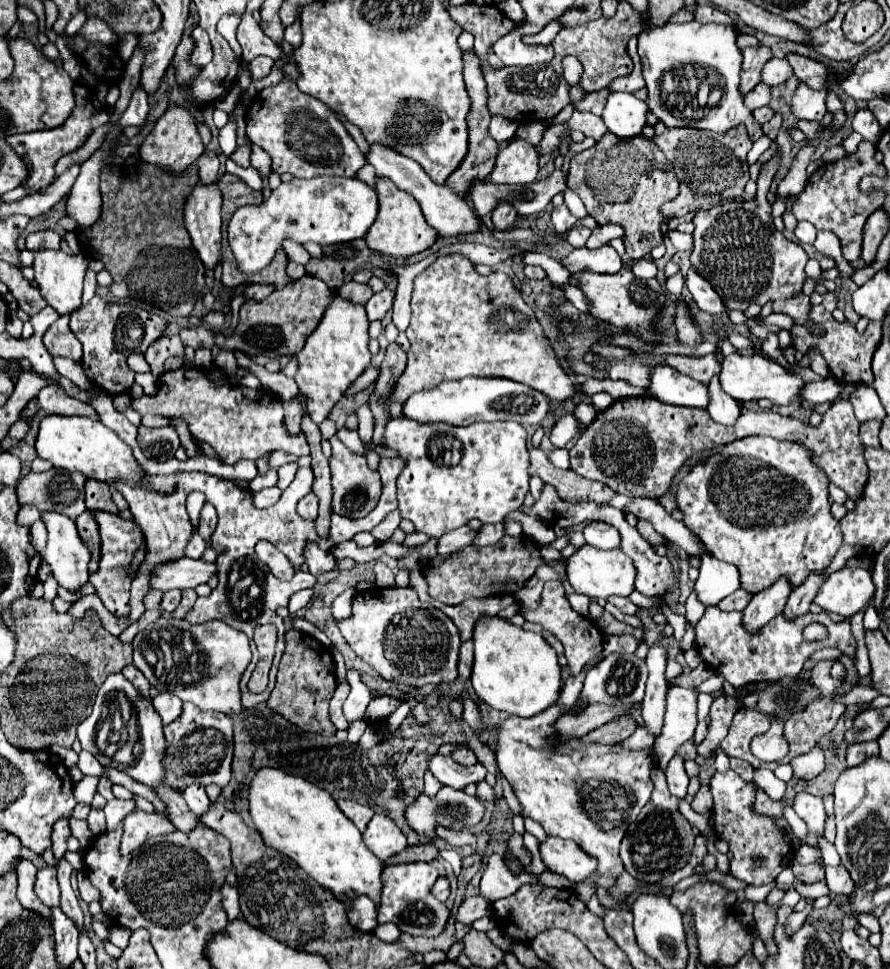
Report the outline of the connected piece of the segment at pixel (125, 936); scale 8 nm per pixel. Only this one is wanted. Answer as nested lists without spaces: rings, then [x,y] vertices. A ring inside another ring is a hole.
[[[114,925],[114,927],[112,927],[112,933],[110,933],[110,937],[108,937],[108,939],[110,939],[114,945],[118,945],[120,949],[126,949],[130,935],[132,935],[132,931],[130,931],[130,929],[120,927],[120,925]]]

